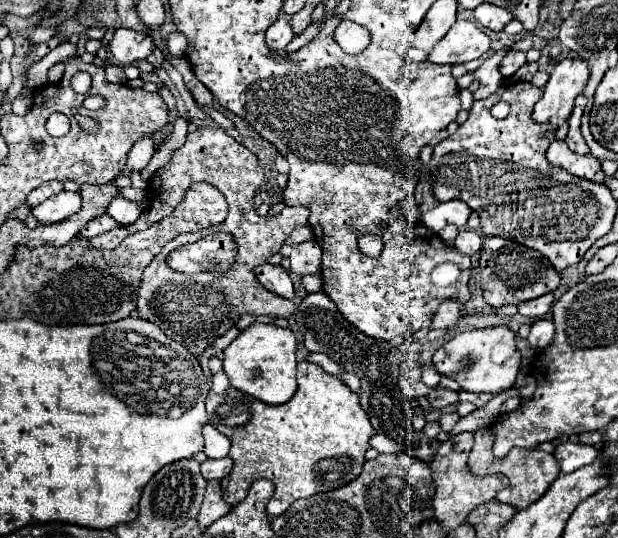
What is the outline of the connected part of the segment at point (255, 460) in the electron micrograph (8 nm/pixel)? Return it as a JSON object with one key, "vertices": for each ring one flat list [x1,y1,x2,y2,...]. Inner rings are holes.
{"vertices":[[308,360,298,362,298,390,286,404,270,406,236,388,228,388,224,394,216,394,210,390,206,398,206,410,208,422,216,430,226,434,232,442,230,458,234,460,234,468,226,478,220,480,224,500,236,506,248,494,248,488,252,486,254,480,268,478,276,486,274,496,268,502,268,516,272,518,286,512,288,506,298,498,308,498,312,494,328,492,352,482,362,472,364,454,370,448,368,440,374,434,368,414,360,406,358,394,354,394,338,376,328,374,320,364]]}

